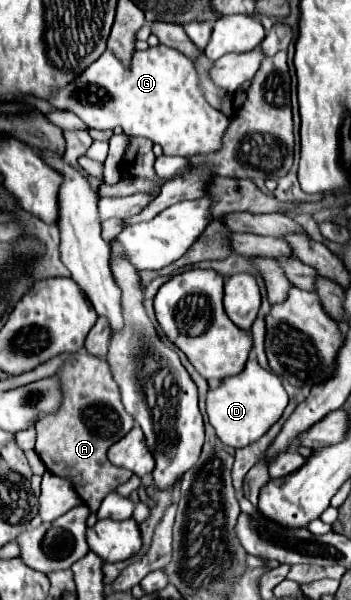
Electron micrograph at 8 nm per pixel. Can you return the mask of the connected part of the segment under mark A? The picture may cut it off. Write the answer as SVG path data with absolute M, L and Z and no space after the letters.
M98 318L84 342L84 348L90 354L76 352L72 358L68 356L62 368L56 372L64 390L60 410L36 422L36 454L52 474L70 480L76 494L92 512L98 510L106 494L110 494L118 484L126 482L132 476L130 470L118 468L106 458L106 450L134 426L134 418L122 406L118 384L110 376L110 364L102 360L108 352L108 344L110 326L106 318Z

